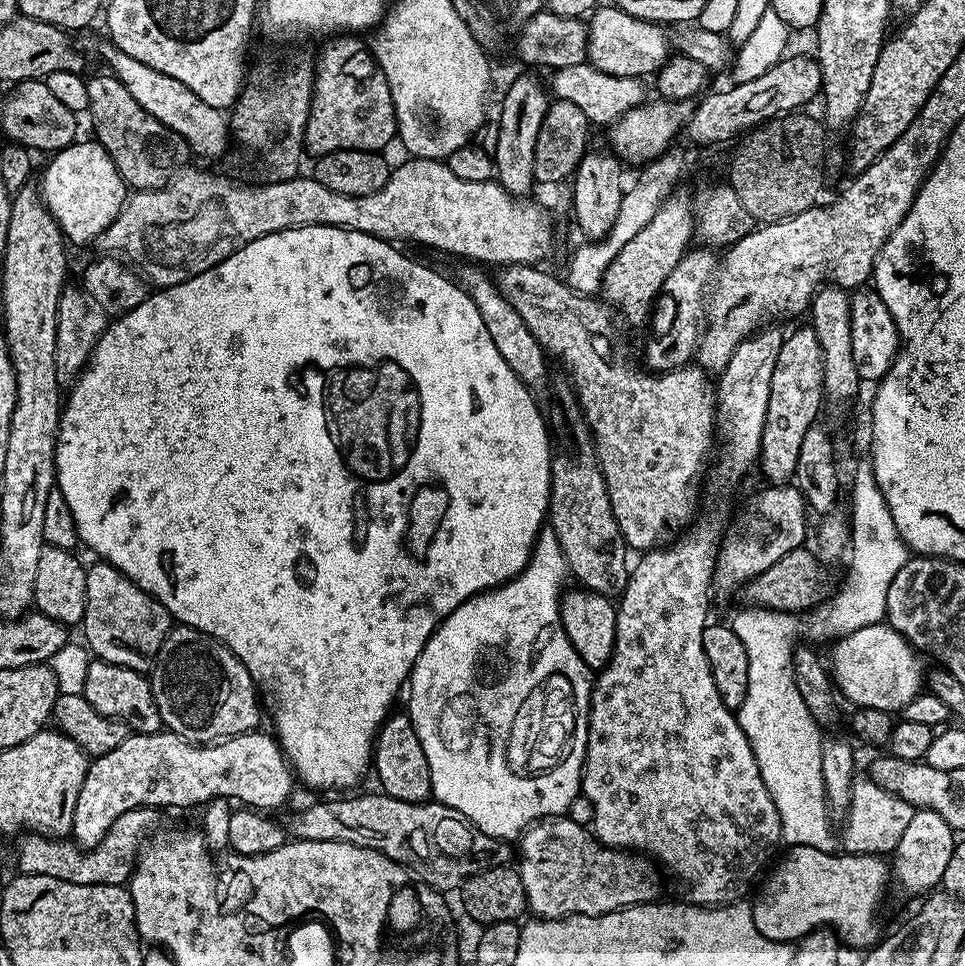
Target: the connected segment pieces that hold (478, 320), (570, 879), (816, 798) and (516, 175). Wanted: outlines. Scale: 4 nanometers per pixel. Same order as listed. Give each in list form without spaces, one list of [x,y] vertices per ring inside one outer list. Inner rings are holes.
[[[302,226],[266,234],[266,238],[254,238],[254,242],[230,254],[230,258],[218,262],[218,266],[192,276],[186,282],[175,284],[171,289],[153,291],[141,304],[134,306],[134,310],[115,317],[100,335],[100,341],[92,351],[88,365],[82,369],[75,384],[67,389],[60,414],[60,436],[56,439],[56,484],[62,498],[66,498],[66,506],[70,506],[70,514],[74,514],[80,544],[92,552],[97,552],[100,555],[97,557],[103,563],[113,564],[119,572],[126,574],[126,578],[130,578],[130,582],[134,582],[142,590],[146,590],[146,594],[162,602],[162,606],[166,606],[177,625],[213,636],[219,644],[225,644],[240,659],[242,666],[246,666],[257,685],[263,691],[265,688],[276,703],[276,709],[272,712],[276,719],[274,735],[280,742],[284,757],[292,765],[293,773],[298,774],[299,779],[301,776],[304,779],[301,781],[306,782],[307,787],[324,794],[335,793],[332,791],[339,786],[340,780],[352,780],[356,772],[360,776],[367,772],[369,775],[374,764],[374,745],[382,718],[393,711],[388,700],[394,699],[399,692],[401,695],[408,677],[412,674],[412,667],[416,665],[418,654],[422,654],[426,642],[435,634],[436,627],[451,614],[453,608],[462,606],[462,602],[479,592],[496,588],[507,580],[514,579],[528,565],[532,550],[536,547],[536,538],[549,519],[552,502],[554,449],[548,441],[544,416],[536,405],[537,397],[532,389],[527,388],[518,378],[518,374],[514,374],[514,370],[506,366],[506,358],[498,354],[498,346],[494,346],[490,333],[486,330],[486,322],[482,322],[482,314],[478,314],[478,306],[474,306],[474,302],[460,288],[459,283],[452,281],[451,284],[434,269],[403,256],[396,248],[399,247],[393,246],[389,241],[354,230],[334,226]]]
[[[567,814],[562,816],[550,816],[543,820],[535,821],[522,833],[518,840],[518,871],[522,878],[523,889],[526,890],[528,909],[539,919],[555,920],[566,916],[601,916],[604,913],[617,912],[619,908],[629,908],[635,904],[649,903],[657,897],[655,895],[658,892],[655,867],[657,868],[657,865],[643,854],[637,854],[623,848],[608,848],[605,844],[600,843],[595,835],[590,834],[589,829],[585,827],[585,825],[574,822]]]
[[[744,606],[730,620],[734,634],[746,646],[746,659],[750,661],[750,686],[746,686],[746,702],[736,712],[736,720],[750,742],[750,750],[754,750],[762,782],[766,782],[766,790],[780,815],[783,843],[827,849],[830,813],[820,773],[822,728],[810,710],[806,710],[792,673],[792,653],[798,647],[800,620],[799,615],[791,612],[751,606]]]
[[[520,76],[508,88],[500,104],[500,129],[496,132],[494,151],[494,176],[512,196],[527,197],[534,188],[534,150],[538,142],[538,130],[548,113],[550,92],[536,76]]]

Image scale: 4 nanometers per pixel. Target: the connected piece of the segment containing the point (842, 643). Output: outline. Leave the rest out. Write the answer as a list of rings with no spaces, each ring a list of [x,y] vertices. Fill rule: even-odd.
[[[881,622],[874,626],[866,626],[862,630],[854,630],[854,634],[837,639],[835,644],[836,649],[832,652],[832,660],[830,659],[830,672],[839,695],[841,697],[844,695],[852,706],[896,714],[903,710],[915,696],[920,695],[926,680],[925,673],[923,671],[920,673],[921,657],[909,644],[907,638],[888,627],[887,623]]]

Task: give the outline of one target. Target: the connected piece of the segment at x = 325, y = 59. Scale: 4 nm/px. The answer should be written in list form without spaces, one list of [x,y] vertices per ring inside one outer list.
[[[340,34],[327,41],[328,49],[314,64],[314,83],[312,86],[312,105],[308,111],[308,121],[304,131],[304,147],[313,157],[319,158],[338,150],[366,150],[380,152],[391,140],[397,139],[396,107],[392,101],[392,87],[386,82],[386,74],[376,61],[365,41],[352,34]]]

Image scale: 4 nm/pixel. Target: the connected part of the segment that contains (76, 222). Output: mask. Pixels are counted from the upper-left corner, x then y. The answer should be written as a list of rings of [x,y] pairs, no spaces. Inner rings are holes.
[[[92,138],[77,139],[49,160],[52,161],[44,168],[38,191],[48,213],[63,232],[65,241],[69,245],[99,241],[114,218],[118,218],[124,201],[130,195],[122,174],[118,174],[118,166],[114,166],[110,154],[106,154],[104,147]]]

